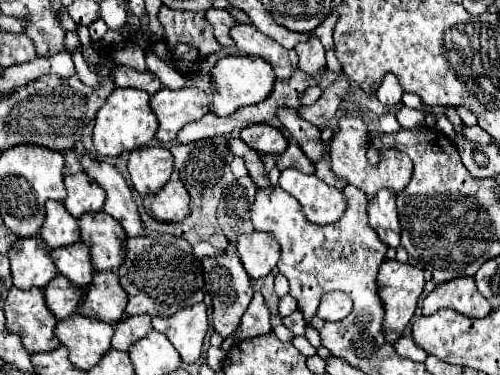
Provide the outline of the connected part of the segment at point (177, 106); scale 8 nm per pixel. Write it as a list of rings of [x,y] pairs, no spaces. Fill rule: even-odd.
[[[165,87],[151,97],[151,111],[159,119],[155,139],[159,143],[169,143],[185,123],[197,121],[209,111],[209,97],[197,87],[183,87],[177,91]]]

